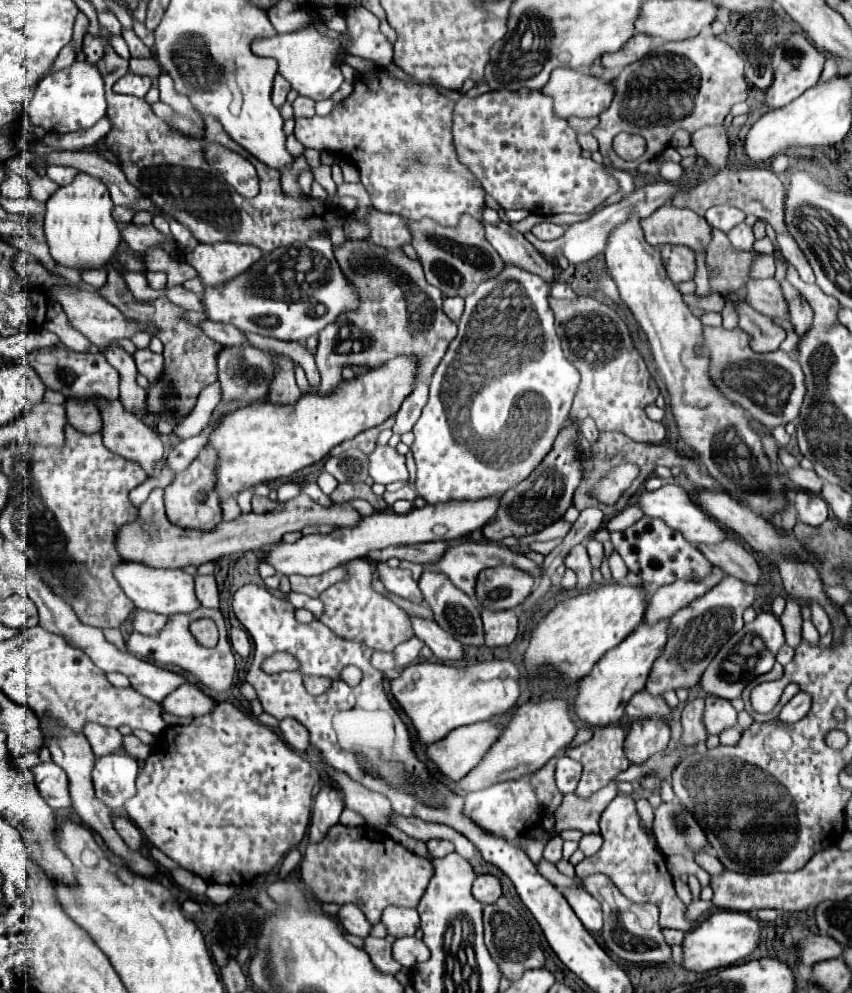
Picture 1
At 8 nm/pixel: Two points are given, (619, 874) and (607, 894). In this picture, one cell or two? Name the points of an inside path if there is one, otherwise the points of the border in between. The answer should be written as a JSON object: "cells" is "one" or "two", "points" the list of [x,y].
{"cells":"two","points":[[586,877],[597,873],[608,876],[611,883],[614,883],[615,887],[618,887],[618,890],[628,900],[635,902]]}

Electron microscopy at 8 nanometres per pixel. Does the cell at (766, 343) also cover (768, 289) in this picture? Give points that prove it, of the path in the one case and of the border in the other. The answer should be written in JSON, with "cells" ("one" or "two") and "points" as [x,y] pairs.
{"cells":"two","points":[[747,302],[750,306],[752,306],[752,308],[754,308],[754,310],[758,311],[760,314],[763,314],[764,316],[773,319]]}

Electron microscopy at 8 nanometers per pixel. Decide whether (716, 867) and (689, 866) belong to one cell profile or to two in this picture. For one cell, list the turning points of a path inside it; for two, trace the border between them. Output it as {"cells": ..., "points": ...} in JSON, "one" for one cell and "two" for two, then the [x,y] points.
{"cells":"two","points":[[693,858],[696,861],[696,864],[699,864],[704,870],[706,870],[706,872],[708,872],[709,875],[711,875]]}

